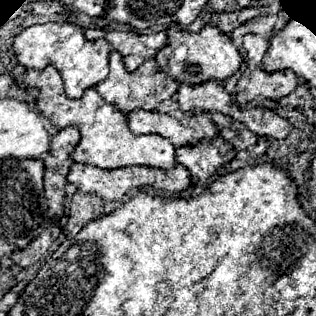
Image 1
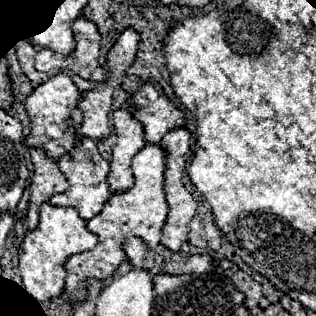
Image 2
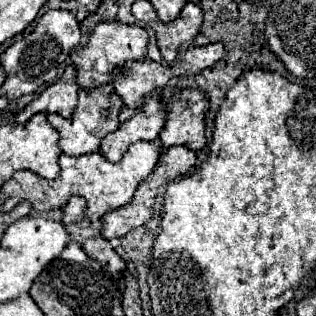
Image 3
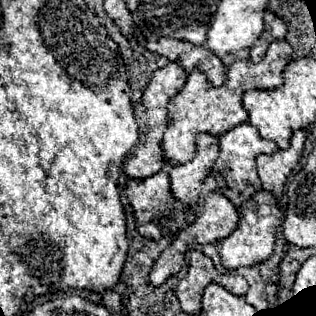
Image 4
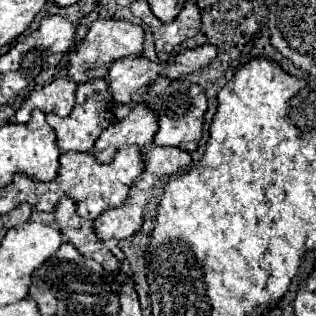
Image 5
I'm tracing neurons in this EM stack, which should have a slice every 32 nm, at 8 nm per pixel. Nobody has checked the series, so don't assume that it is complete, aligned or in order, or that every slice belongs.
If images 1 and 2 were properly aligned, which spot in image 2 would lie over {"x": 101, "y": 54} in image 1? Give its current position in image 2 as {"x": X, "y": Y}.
{"x": 53, "y": 213}

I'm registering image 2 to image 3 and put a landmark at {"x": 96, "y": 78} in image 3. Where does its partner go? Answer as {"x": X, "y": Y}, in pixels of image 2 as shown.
{"x": 58, "y": 143}

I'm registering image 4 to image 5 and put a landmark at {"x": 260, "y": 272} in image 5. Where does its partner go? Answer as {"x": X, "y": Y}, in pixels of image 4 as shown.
{"x": 17, "y": 100}

